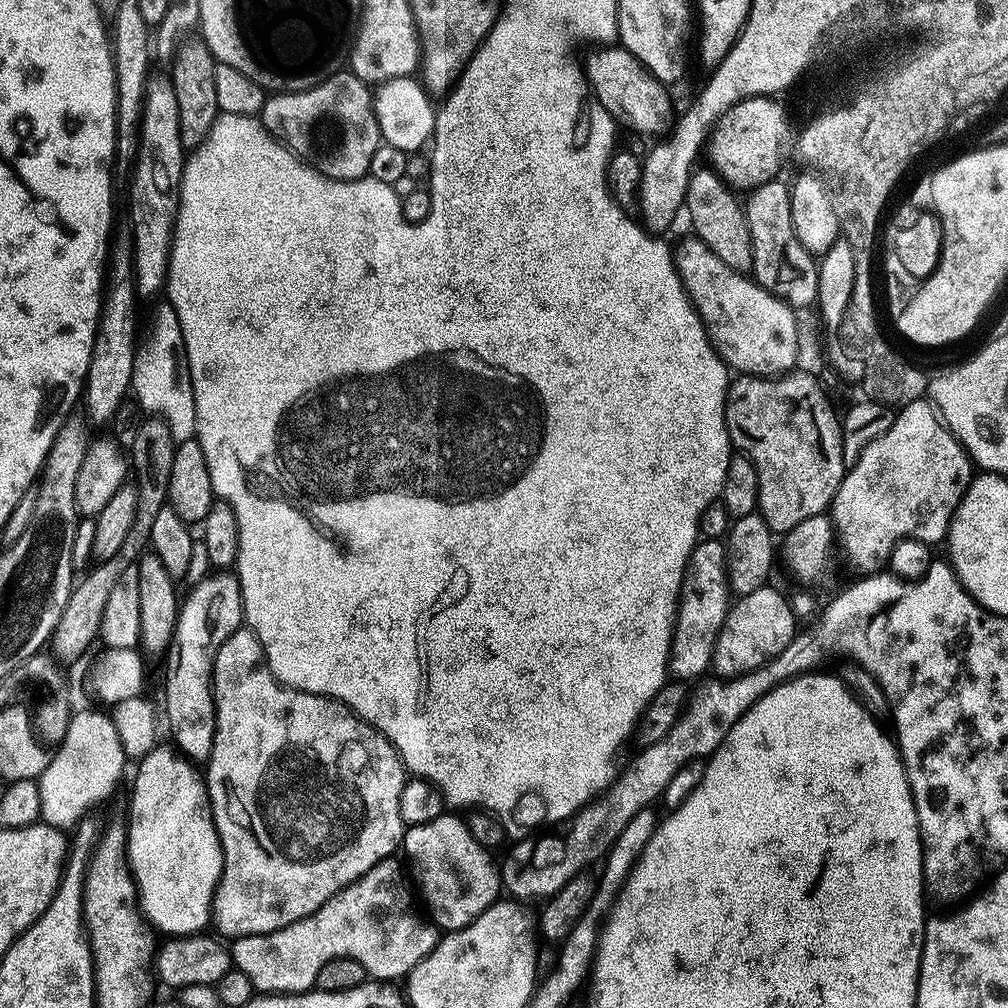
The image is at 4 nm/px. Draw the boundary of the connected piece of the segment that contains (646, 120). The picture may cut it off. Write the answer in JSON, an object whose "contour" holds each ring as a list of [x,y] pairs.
{"contour":[[[600,46],[597,49],[582,64],[582,71],[594,99],[623,127],[625,124],[636,132],[663,133],[674,116],[672,100],[668,97],[669,89],[623,46]]]}

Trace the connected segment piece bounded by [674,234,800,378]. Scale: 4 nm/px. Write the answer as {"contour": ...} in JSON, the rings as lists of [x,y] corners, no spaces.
{"contour":[[[694,234],[675,245],[676,272],[688,292],[713,348],[733,373],[776,378],[797,367],[797,313],[784,300],[770,294],[751,275],[735,272]]]}

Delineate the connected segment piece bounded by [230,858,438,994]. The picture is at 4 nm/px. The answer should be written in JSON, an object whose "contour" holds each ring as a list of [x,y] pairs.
{"contour":[[[389,858],[378,862],[366,873],[362,878],[358,878],[350,886],[346,886],[334,898],[330,898],[327,902],[320,907],[314,914],[310,914],[306,918],[302,918],[298,922],[294,922],[285,928],[279,928],[273,932],[267,932],[261,936],[237,936],[231,941],[230,955],[235,971],[246,974],[246,978],[252,983],[253,989],[260,994],[299,994],[316,988],[316,979],[318,978],[318,970],[322,970],[322,966],[326,966],[326,962],[330,962],[339,956],[355,956],[357,958],[366,958],[366,972],[373,981],[376,982],[396,982],[399,978],[407,977],[414,966],[418,966],[418,962],[425,960],[428,955],[436,948],[438,939],[438,932],[431,923],[419,920],[414,913],[408,912],[408,907],[412,904],[412,896],[408,893],[408,888],[404,885],[404,876],[400,873],[400,864],[396,858]]]}

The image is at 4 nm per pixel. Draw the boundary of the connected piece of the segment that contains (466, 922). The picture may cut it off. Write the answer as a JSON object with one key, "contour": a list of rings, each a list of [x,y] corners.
{"contour":[[[441,814],[425,824],[411,825],[402,841],[402,852],[408,855],[412,876],[432,915],[431,923],[445,933],[459,932],[475,923],[490,905],[497,903],[500,892],[500,872],[488,857],[489,849],[482,847],[470,834],[467,823],[456,816]]]}

